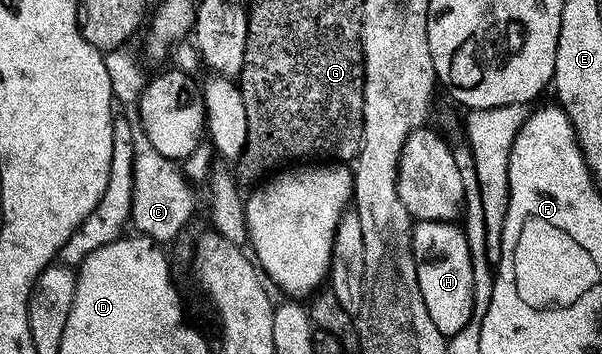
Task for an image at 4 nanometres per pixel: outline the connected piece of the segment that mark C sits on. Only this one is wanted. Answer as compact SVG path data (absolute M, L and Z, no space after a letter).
M126 47L118 48L103 56L114 100L121 107L122 114L132 129L133 195L129 220L137 234L160 245L166 245L166 242L174 240L179 235L194 211L194 193L191 189L193 186L173 160L157 152L142 128L138 103L146 84L146 76L144 77L137 59L129 51Z

